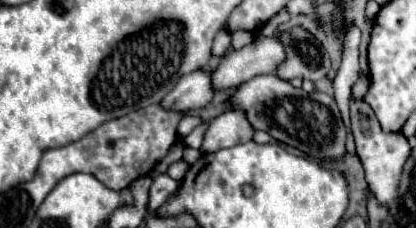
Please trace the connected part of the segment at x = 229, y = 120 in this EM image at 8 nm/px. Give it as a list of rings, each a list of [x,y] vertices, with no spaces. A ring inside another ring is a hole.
[[[228,108],[226,112],[222,112],[220,116],[216,116],[210,122],[210,126],[204,134],[204,144],[200,150],[202,152],[216,152],[222,148],[250,142],[254,132],[256,130],[252,128],[244,110]]]

